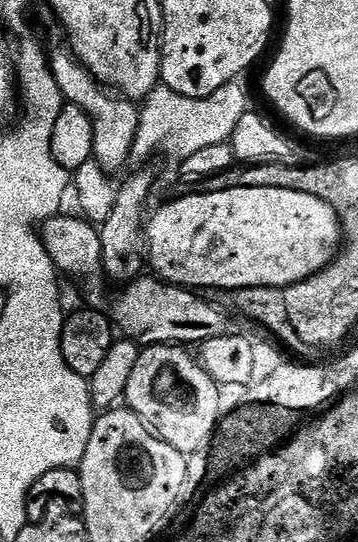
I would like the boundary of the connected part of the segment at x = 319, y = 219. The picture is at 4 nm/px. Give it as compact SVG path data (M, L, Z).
M227 188L214 194L178 196L146 220L146 256L159 279L189 290L285 288L327 268L342 248L336 211L309 192L281 188Z

